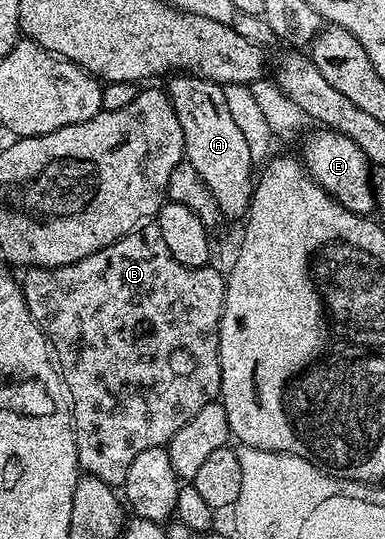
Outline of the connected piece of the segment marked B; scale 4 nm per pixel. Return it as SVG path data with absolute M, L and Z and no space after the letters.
M145 224L131 230L114 244L78 260L74 264L55 266L49 270L28 268L22 274L24 299L30 308L30 316L40 327L47 338L55 365L64 383L67 397L70 399L72 411L72 431L76 433L76 455L80 461L80 470L85 475L95 476L113 488L123 487L130 471L130 464L140 452L148 448L167 447L168 442L190 420L190 416L198 416L206 404L217 401L220 396L220 317L224 311L224 288L226 278L214 268L215 265L183 266L170 256L170 248L166 248L166 240L162 240L162 232L154 224Z

